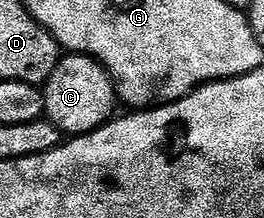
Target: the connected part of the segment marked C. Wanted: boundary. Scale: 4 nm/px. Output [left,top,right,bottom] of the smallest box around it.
[43,54,118,137]

